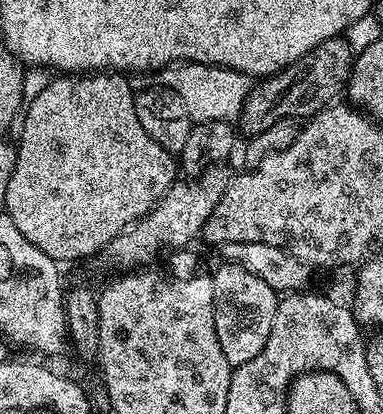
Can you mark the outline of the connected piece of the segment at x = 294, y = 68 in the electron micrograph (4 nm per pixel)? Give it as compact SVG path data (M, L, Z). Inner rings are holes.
M343 36L326 39L318 43L318 47L302 55L302 59L286 66L281 73L273 73L270 77L257 80L248 92L244 110L240 113L239 132L251 135L266 131L270 123L281 117L281 110L296 111L292 109L300 109L303 105L308 109L322 110L333 104L339 98L336 96L345 92L354 60L354 48L352 49L350 42L344 40L348 39ZM279 105L284 109L276 110Z

